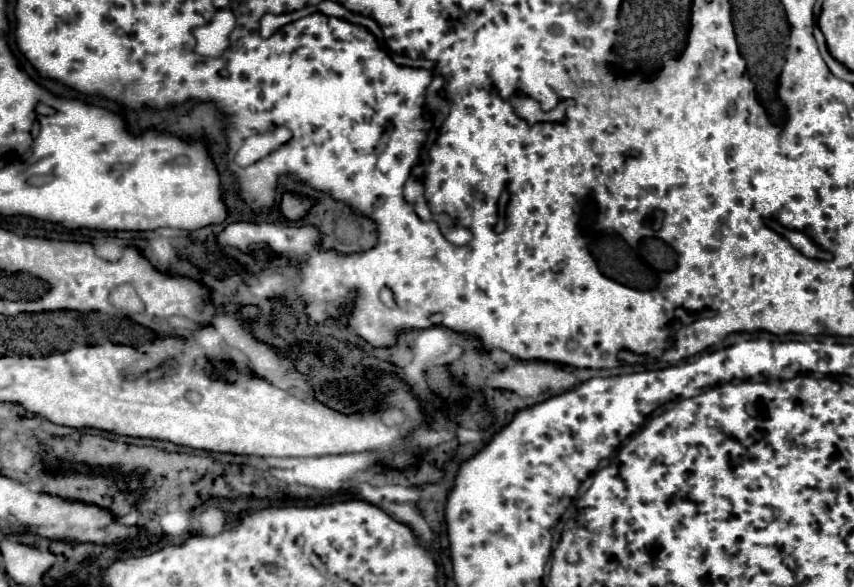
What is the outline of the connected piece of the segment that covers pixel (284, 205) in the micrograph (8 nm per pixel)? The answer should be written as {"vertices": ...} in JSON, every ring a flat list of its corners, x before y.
{"vertices":[[284,195,282,203,280,203,280,211,286,219,300,219,308,213,308,209,312,207,312,199,302,199,298,195]]}

